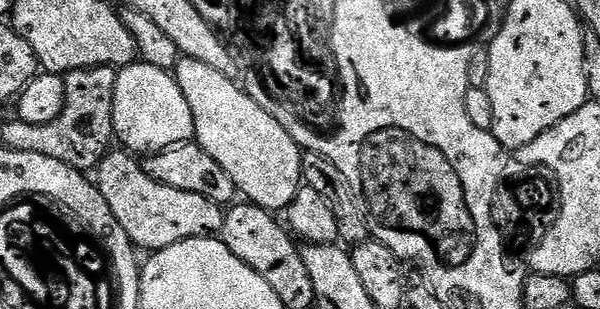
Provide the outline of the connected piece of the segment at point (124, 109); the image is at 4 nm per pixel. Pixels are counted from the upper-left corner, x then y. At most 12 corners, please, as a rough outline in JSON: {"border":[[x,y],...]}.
{"border":[[118,72],[114,134],[134,154],[194,140],[170,72]]}

